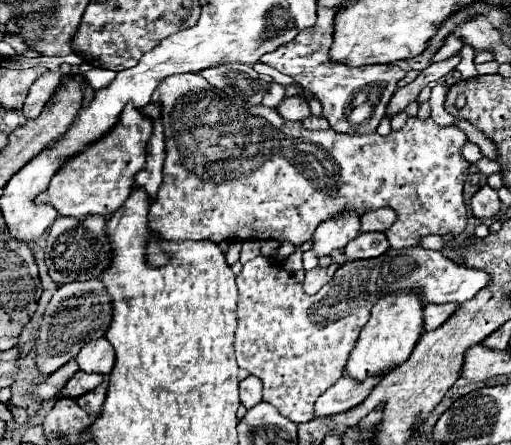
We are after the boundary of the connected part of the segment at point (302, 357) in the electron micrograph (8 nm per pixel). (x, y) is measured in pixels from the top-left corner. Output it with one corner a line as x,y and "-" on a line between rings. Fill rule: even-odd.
423,247
411,249
389,249
387,255
379,259
367,259
359,263
345,263
337,269
335,279
329,281
319,293
307,295
301,283
295,281
291,273
283,269
281,263
271,261
269,257
257,257
245,263
243,271
237,275
239,287
239,327
235,333
235,351
237,363
241,369
247,369
251,375
263,381
263,401
271,403
279,409
281,415
291,419
293,423
307,423
315,419
313,405
321,393
325,393
333,383
337,383
343,375
349,353
355,347
359,331
367,323
369,311
379,299
379,295
403,291
403,289
423,289
423,303
465,303
473,299
483,287
491,283
491,275
481,269
471,269
457,265
447,259
441,251
429,251

